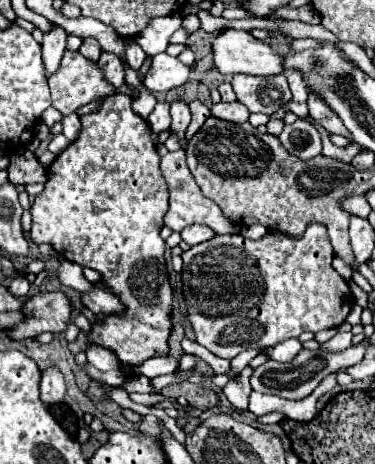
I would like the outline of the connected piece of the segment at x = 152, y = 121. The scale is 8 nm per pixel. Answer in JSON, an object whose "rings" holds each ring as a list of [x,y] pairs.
{"rings":[[[159,101],[153,109],[153,113],[147,117],[147,123],[151,127],[153,133],[161,133],[165,129],[171,127],[171,117],[169,117],[169,103],[167,101]]]}

